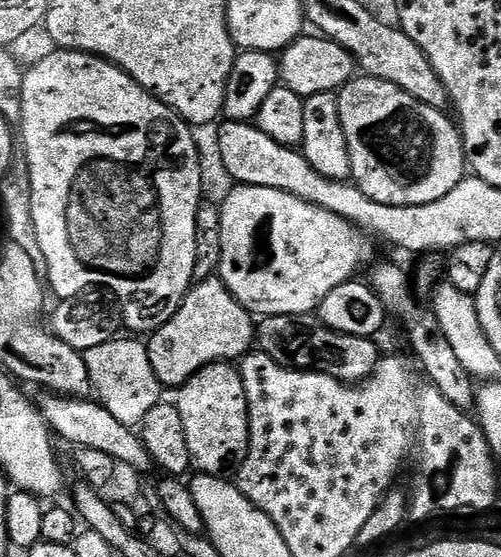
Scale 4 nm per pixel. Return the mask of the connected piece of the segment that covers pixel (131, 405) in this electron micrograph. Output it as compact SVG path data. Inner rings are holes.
M116 336L109 344L82 351L87 371L91 377L91 389L97 395L99 405L104 406L121 424L138 427L155 410L161 400L161 387L149 364L149 352L142 341L134 337ZM139 341L139 342L134 342Z

